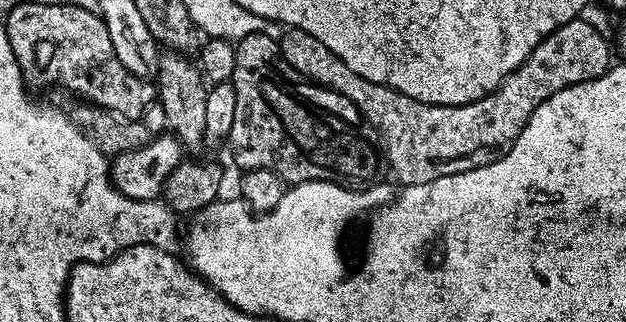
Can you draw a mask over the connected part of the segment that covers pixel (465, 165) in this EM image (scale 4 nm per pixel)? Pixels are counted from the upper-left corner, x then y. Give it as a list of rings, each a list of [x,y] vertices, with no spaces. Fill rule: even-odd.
[[[577,16],[569,22],[561,22],[560,27],[550,32],[550,36],[546,36],[542,40],[542,44],[538,44],[534,48],[534,52],[528,54],[528,59],[520,63],[519,70],[512,71],[509,78],[505,78],[501,86],[497,86],[494,92],[490,92],[486,96],[482,96],[482,100],[474,100],[473,102],[462,102],[459,104],[437,104],[435,102],[419,102],[418,100],[410,100],[408,94],[398,92],[394,88],[386,88],[382,84],[374,84],[370,80],[366,80],[366,76],[358,76],[358,72],[354,72],[354,68],[348,67],[346,60],[342,60],[334,52],[330,52],[330,48],[326,48],[326,44],[322,44],[318,40],[314,40],[314,36],[310,36],[310,32],[305,30],[294,30],[291,28],[285,29],[284,35],[281,36],[280,51],[286,60],[286,64],[290,64],[290,68],[294,68],[301,76],[308,79],[310,82],[315,82],[317,86],[322,86],[330,90],[335,90],[341,98],[350,100],[360,109],[360,113],[364,116],[364,121],[376,131],[377,135],[382,139],[383,145],[386,147],[386,162],[392,165],[392,170],[397,174],[399,181],[404,184],[422,184],[426,180],[438,180],[438,176],[450,176],[458,172],[466,172],[474,168],[482,168],[486,164],[490,164],[494,160],[498,160],[502,156],[506,156],[510,152],[510,148],[514,148],[514,140],[518,140],[518,136],[522,132],[522,128],[526,128],[526,124],[530,120],[530,116],[534,112],[534,108],[538,108],[538,104],[542,104],[542,100],[550,100],[550,96],[554,96],[554,92],[562,92],[562,88],[573,86],[579,82],[586,80],[594,80],[598,76],[602,76],[610,68],[608,62],[608,46],[610,50],[610,42],[600,35],[600,30],[596,26],[591,26],[588,22],[583,22],[583,17]]]

